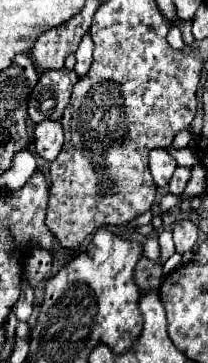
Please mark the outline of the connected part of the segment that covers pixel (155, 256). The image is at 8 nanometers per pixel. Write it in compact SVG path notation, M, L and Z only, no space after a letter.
M149 237L145 243L143 243L143 255L149 257L151 261L159 263L159 257L161 257L161 251L159 251L159 241L155 237Z

